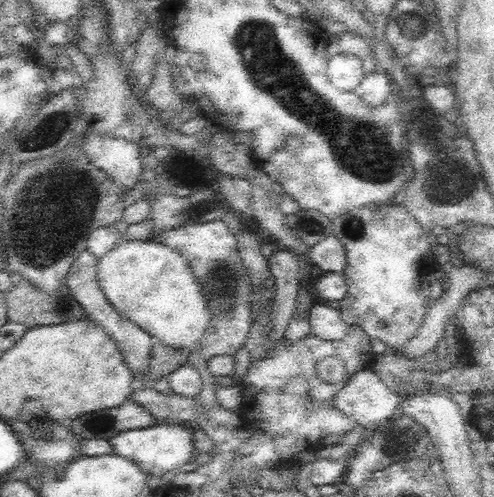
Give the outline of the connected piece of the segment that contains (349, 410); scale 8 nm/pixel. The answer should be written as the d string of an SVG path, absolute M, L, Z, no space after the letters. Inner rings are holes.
M360 370L356 376L352 376L346 386L342 387L335 399L333 405L342 412L342 414L354 419L356 424L366 428L384 427L390 417L397 416L403 397L394 394L394 389L390 384L384 384L382 380L372 370Z

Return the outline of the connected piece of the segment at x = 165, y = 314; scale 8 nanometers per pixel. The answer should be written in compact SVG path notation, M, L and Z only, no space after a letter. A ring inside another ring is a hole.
M148 238L147 241L120 240L113 250L101 256L96 279L108 301L121 316L137 324L154 339L172 348L187 348L191 352L200 346L204 332L210 328L210 312L202 296L200 286L186 262L178 252L170 250L160 242Z

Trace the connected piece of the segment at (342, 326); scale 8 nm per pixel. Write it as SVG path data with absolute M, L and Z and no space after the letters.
M312 306L302 308L308 310L308 320L311 326L311 334L322 340L340 340L346 336L346 321L341 317L338 309L330 306Z

